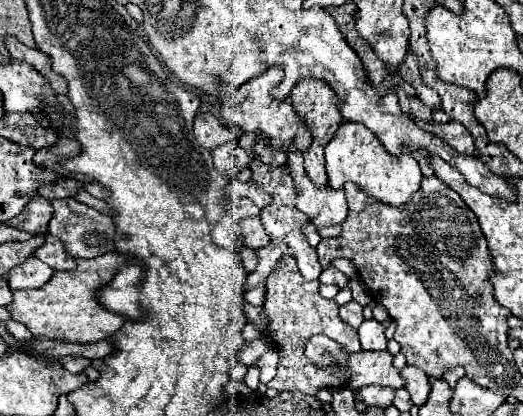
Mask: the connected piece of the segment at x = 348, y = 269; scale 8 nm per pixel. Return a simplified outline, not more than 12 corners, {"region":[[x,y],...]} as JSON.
{"region":[[347,259],[332,262],[349,279],[358,276],[356,267]]}

